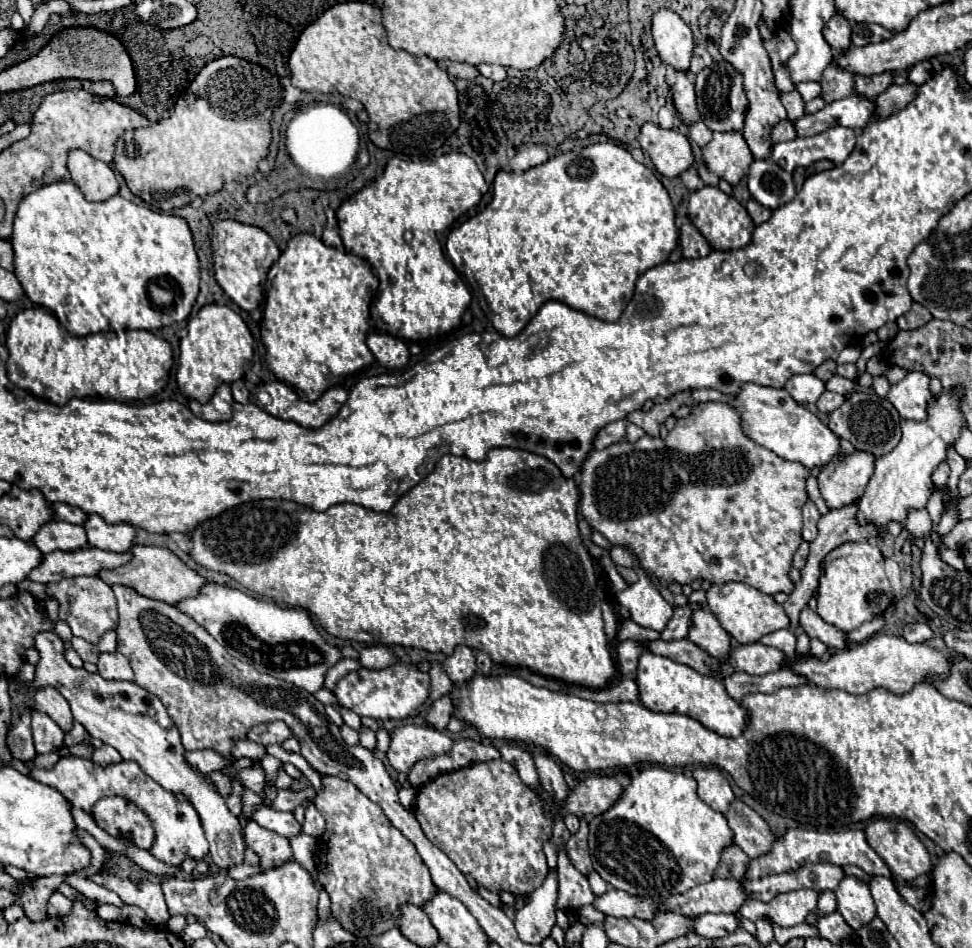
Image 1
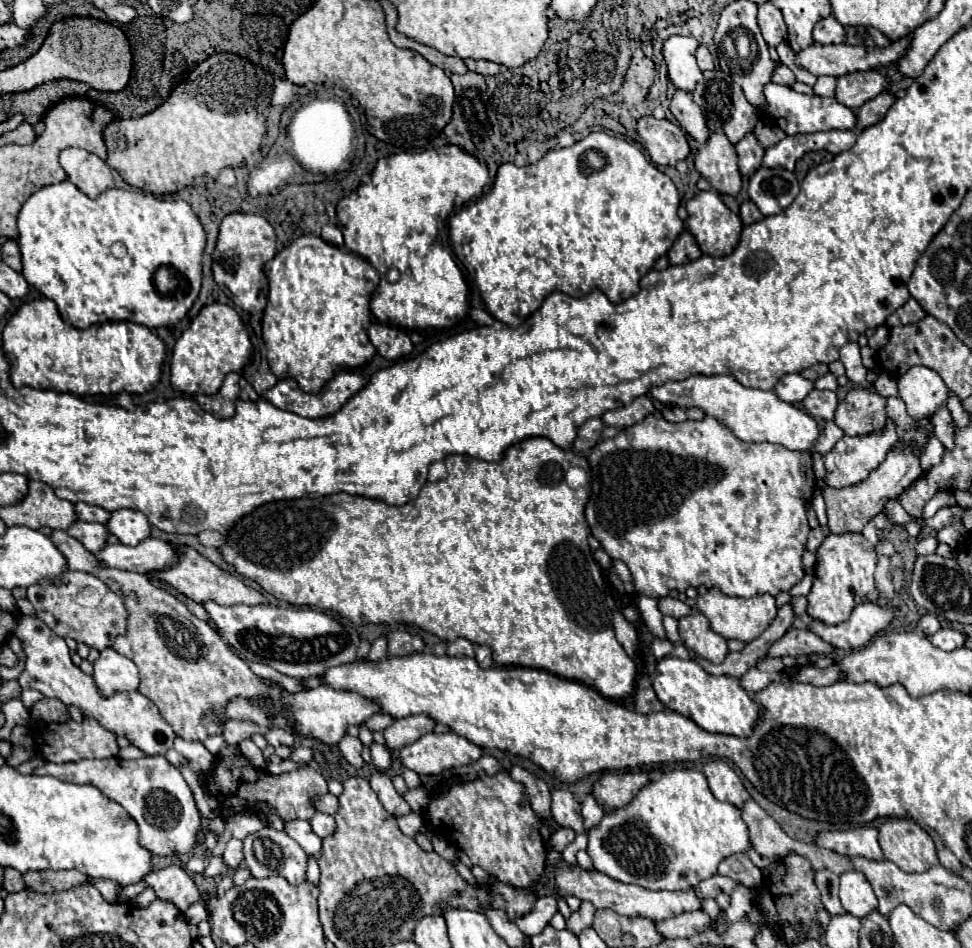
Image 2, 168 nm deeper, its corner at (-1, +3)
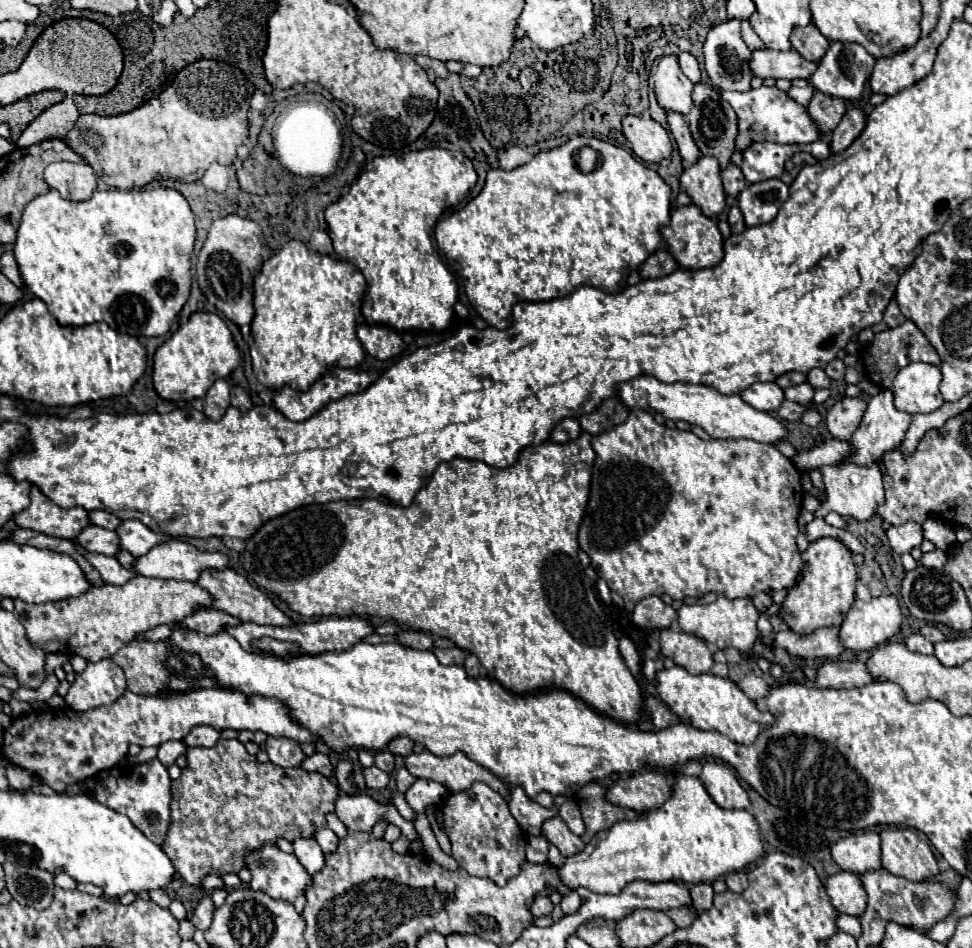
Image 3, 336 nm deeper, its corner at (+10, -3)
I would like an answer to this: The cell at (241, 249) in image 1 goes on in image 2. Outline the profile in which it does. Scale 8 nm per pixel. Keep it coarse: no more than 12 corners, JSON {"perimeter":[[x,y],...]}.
{"perimeter":[[228,214],[214,280],[242,310],[262,312],[264,264],[276,254],[266,218]]}

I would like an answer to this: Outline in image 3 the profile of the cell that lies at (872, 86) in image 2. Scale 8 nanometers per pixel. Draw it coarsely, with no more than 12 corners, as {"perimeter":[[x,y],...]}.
{"perimeter":[[815,92],[807,112],[823,136],[837,128],[845,100]]}

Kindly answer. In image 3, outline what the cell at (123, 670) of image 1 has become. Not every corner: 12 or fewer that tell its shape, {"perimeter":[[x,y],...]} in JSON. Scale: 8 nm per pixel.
{"perimeter":[[111,658],[89,662],[65,702],[85,712],[125,692],[123,670]]}

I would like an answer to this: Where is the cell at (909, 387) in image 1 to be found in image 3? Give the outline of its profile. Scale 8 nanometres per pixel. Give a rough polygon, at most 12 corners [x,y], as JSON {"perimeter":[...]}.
{"perimeter":[[907,364],[893,380],[895,406],[927,414],[945,402],[941,370]]}

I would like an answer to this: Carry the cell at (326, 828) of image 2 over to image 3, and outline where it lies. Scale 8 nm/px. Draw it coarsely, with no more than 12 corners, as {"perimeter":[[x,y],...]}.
{"perimeter":[[329,828],[315,832],[325,854],[337,850],[337,838]]}

